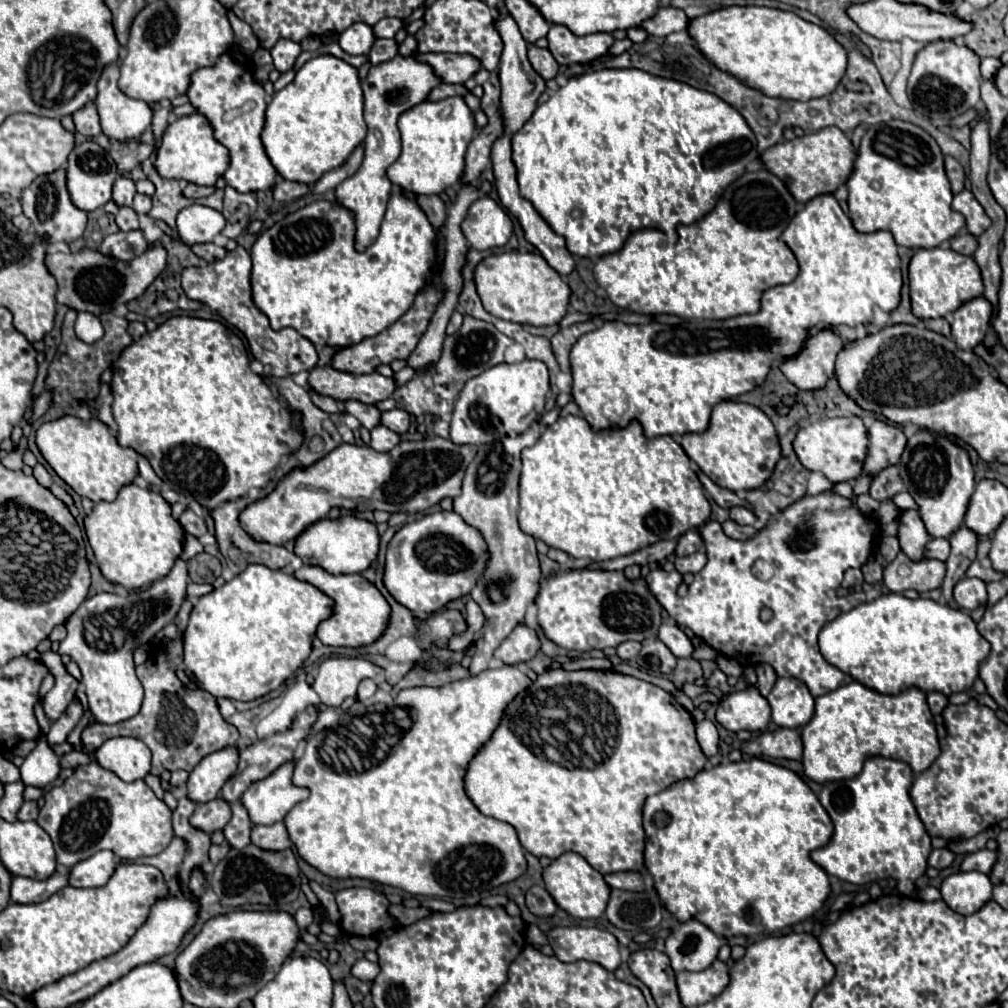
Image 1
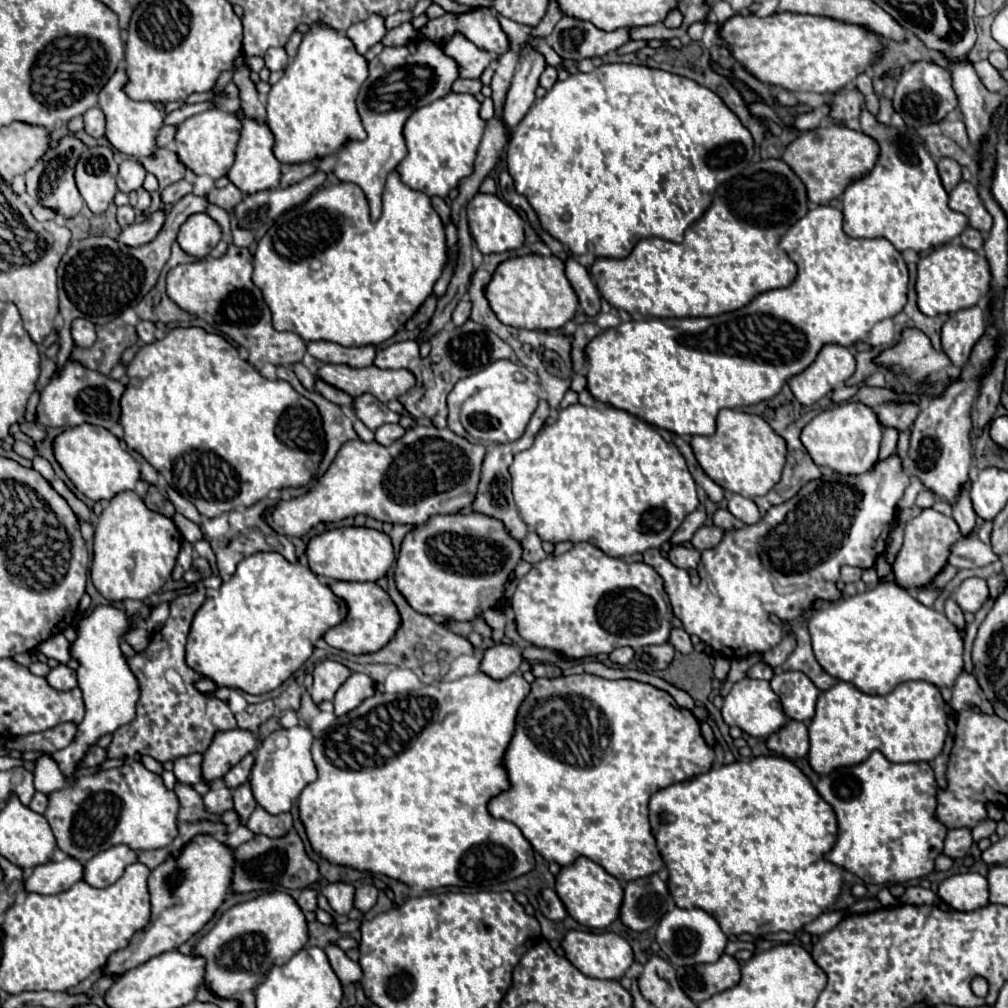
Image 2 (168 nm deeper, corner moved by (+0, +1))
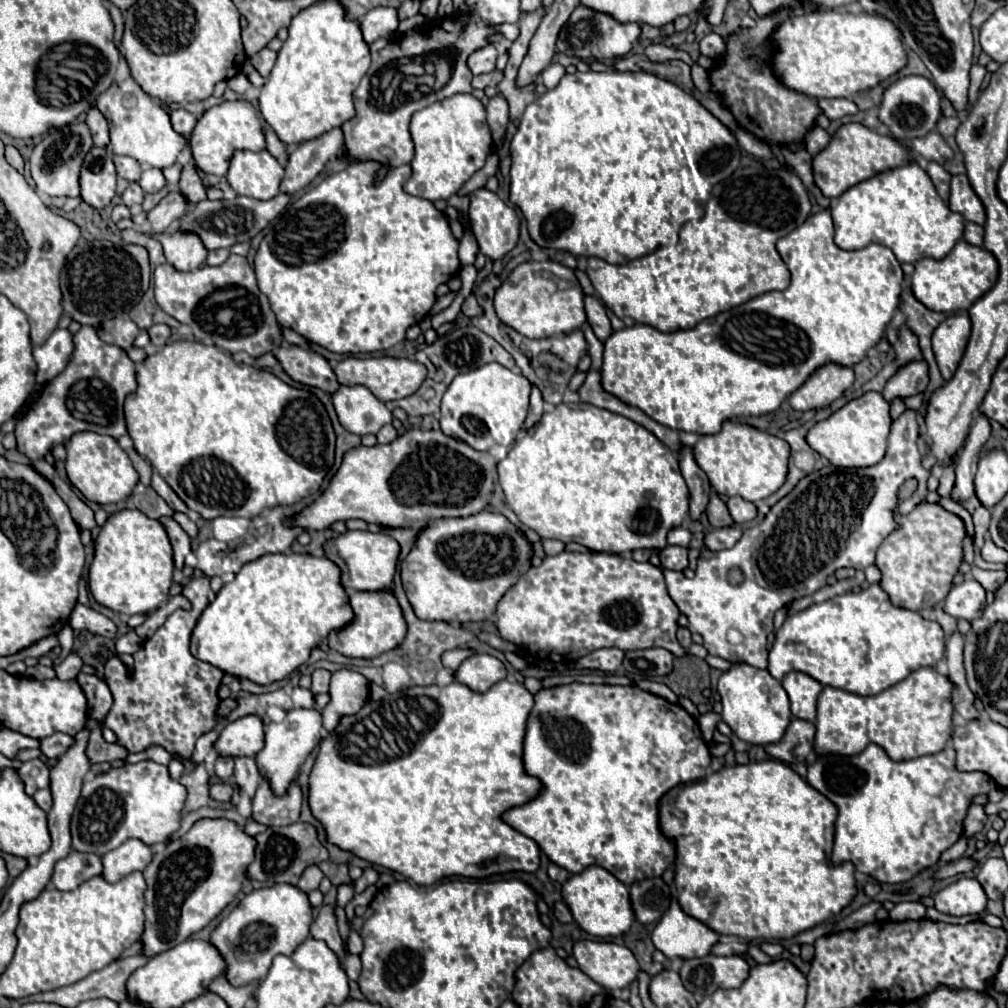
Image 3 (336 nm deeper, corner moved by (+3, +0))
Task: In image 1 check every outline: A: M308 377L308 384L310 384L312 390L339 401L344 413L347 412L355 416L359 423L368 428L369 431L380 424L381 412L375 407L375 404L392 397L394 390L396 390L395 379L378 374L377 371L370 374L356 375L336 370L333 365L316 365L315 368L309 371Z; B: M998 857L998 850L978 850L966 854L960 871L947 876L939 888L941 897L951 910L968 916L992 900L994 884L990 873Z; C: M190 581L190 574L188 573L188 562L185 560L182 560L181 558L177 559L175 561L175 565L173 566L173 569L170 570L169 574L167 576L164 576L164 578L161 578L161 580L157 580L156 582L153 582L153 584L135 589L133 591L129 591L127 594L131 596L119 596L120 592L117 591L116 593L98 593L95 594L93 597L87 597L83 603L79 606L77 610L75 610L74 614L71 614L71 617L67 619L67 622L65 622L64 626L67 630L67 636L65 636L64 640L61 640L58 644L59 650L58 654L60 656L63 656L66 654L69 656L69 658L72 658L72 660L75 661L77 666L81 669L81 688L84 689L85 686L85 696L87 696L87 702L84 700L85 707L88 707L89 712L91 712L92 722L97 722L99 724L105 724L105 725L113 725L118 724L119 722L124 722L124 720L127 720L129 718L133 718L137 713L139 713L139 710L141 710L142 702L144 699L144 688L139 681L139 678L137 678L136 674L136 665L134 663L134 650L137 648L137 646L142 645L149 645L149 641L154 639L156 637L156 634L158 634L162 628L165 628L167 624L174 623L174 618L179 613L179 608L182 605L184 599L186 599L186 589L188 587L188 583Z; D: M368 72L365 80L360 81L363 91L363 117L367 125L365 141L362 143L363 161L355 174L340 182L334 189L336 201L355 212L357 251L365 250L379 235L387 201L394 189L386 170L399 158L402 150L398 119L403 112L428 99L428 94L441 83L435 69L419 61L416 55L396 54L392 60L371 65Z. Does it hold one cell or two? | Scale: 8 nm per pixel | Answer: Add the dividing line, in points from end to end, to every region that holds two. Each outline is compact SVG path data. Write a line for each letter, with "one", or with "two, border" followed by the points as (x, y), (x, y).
A: two, border (341, 404), (346, 399), (357, 399), (374, 405)
B: two, border (960, 871), (977, 870), (989, 875)
C: one
D: one

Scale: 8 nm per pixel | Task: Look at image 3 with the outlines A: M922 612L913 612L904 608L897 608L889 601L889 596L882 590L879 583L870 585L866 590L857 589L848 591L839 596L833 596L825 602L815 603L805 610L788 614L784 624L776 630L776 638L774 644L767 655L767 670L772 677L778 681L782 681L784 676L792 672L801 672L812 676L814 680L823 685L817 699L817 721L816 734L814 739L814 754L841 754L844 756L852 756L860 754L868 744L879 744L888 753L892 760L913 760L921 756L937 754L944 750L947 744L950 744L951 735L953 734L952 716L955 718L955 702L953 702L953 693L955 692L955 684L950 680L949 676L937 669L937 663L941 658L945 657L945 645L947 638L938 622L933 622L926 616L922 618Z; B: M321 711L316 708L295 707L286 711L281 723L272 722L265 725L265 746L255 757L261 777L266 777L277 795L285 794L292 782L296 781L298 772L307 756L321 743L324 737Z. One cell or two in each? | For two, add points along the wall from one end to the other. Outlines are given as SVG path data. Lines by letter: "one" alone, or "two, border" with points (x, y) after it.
A: two, border (936, 667), (918, 667), (903, 679), (871, 695), (860, 695), (831, 685), (823, 687)
B: one

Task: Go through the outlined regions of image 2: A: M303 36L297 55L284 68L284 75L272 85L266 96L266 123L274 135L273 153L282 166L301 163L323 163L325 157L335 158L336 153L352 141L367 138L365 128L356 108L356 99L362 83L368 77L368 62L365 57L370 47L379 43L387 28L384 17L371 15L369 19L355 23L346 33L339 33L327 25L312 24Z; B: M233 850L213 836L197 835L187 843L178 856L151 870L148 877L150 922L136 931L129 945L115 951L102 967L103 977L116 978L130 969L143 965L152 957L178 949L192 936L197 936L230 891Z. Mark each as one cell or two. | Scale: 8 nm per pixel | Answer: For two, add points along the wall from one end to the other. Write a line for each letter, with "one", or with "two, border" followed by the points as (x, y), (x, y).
A: two, border (346, 33), (354, 48), (364, 56)
B: one

